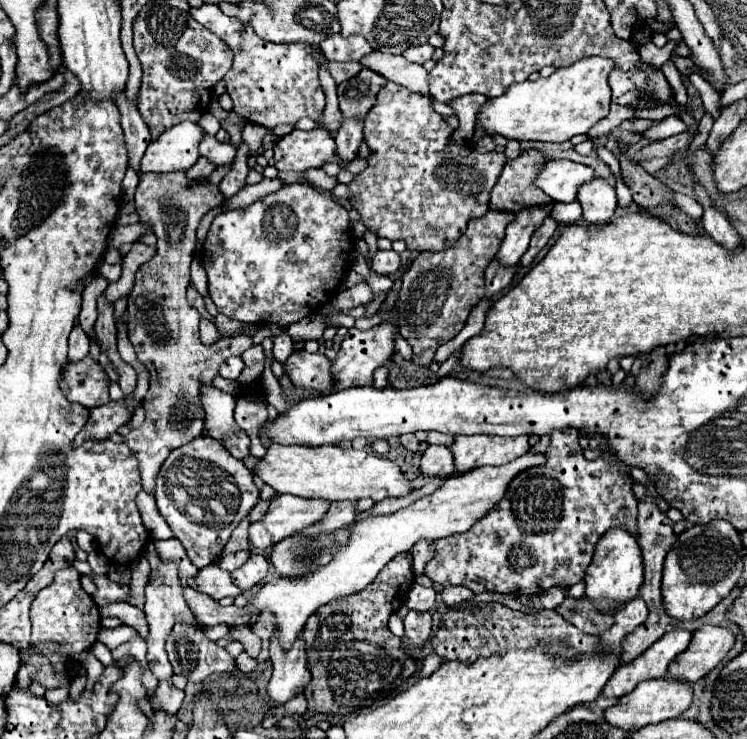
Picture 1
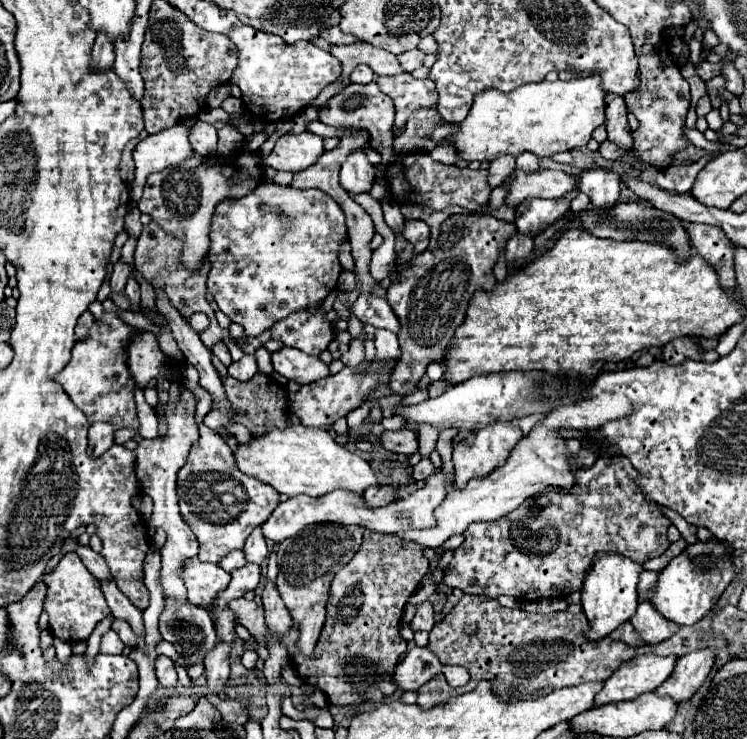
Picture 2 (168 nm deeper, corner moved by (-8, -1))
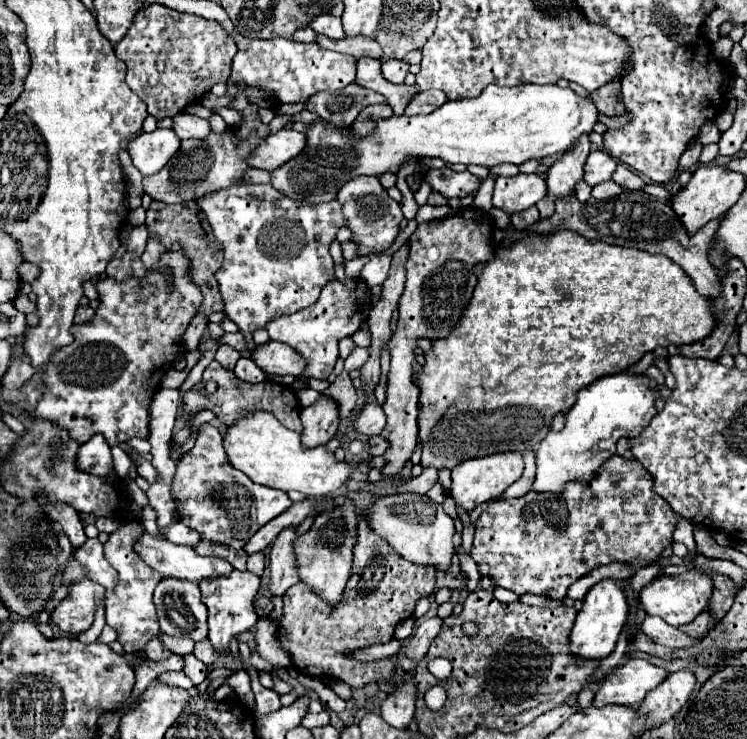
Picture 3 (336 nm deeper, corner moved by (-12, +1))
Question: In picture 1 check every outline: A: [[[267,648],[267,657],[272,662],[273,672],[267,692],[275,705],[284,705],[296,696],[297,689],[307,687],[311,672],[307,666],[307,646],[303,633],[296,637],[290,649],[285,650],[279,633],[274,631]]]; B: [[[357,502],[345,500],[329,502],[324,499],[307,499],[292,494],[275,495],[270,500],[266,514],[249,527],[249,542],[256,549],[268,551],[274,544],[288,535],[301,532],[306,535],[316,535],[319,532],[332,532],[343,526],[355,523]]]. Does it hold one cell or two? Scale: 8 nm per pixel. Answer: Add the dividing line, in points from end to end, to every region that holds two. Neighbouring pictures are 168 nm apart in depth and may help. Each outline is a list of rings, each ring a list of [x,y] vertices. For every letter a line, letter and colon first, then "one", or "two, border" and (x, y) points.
A: one
B: two, border (331, 503), (319, 521), (304, 527), (301, 531)

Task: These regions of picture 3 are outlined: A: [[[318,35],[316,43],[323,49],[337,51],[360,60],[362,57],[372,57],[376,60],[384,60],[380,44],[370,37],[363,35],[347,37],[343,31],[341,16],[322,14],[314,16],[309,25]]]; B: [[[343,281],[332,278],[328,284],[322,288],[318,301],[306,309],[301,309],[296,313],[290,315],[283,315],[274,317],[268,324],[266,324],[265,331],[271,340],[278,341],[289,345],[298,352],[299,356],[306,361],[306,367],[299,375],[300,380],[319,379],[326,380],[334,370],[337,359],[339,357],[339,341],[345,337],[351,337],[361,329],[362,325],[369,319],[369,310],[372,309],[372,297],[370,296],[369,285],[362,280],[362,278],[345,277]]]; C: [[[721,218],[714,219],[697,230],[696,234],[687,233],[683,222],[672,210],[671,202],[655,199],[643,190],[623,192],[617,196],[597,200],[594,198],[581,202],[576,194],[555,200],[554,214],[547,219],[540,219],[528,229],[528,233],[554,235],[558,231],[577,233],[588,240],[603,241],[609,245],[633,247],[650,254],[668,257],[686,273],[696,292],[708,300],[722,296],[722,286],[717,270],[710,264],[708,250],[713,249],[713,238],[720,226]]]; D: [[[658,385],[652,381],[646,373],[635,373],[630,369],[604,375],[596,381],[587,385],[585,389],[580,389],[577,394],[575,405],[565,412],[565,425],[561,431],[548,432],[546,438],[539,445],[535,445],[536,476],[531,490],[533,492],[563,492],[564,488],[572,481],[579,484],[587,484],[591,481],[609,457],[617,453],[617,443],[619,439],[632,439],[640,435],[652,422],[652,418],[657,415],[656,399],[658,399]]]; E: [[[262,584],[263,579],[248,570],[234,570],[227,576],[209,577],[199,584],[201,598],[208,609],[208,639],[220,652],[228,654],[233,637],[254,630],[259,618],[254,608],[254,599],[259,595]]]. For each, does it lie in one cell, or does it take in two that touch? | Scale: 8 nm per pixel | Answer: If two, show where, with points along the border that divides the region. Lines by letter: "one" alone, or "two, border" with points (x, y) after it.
A: two, border (318, 34), (324, 34), (331, 38), (344, 36)
B: one
C: one
D: one
E: one

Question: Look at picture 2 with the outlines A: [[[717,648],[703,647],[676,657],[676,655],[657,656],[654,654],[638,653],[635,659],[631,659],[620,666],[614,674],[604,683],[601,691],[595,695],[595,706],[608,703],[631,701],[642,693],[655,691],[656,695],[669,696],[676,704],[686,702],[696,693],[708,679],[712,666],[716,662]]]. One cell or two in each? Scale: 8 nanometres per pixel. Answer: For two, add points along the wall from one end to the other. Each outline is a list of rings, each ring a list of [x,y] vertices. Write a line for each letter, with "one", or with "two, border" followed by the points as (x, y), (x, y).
A: two, border (677, 658), (669, 675), (655, 690)

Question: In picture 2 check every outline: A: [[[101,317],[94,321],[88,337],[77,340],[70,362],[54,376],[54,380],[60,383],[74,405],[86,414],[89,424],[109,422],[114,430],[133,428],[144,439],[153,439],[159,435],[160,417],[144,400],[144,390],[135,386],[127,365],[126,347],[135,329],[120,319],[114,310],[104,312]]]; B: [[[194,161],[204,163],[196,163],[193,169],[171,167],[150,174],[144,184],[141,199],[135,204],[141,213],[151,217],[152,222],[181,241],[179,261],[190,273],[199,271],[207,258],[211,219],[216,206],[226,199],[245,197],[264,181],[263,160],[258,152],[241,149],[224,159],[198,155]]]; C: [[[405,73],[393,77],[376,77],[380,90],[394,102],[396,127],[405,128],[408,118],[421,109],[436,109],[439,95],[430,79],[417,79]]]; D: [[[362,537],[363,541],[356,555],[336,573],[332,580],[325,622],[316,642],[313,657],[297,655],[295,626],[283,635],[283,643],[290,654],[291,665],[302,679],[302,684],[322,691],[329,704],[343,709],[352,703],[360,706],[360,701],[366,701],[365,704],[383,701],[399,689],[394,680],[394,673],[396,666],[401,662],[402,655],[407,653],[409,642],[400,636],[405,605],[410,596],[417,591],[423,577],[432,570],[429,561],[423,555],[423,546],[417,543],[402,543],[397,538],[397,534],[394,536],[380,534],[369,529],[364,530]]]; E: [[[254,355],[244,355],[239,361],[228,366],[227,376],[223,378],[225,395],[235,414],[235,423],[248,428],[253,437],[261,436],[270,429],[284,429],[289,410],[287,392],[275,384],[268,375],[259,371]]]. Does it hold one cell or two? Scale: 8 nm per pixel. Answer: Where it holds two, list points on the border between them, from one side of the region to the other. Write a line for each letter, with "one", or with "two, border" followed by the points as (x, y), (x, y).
A: two, border (135, 386), (133, 398), (138, 429)
B: one
C: one
D: one
E: two, border (258, 371), (248, 380), (237, 380), (232, 376), (227, 376)

